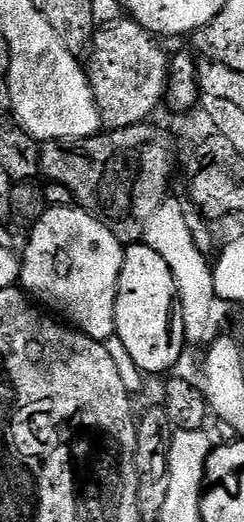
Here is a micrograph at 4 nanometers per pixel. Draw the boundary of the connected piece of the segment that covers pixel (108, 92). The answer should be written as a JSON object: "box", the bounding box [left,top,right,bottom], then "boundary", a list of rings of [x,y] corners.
{"box":[86,16,170,131],"boundary":[[[127,16],[105,26],[103,23],[93,34],[92,45],[86,54],[86,73],[105,131],[147,123],[156,105],[165,101],[170,54],[160,47],[160,42],[157,35]]]}

